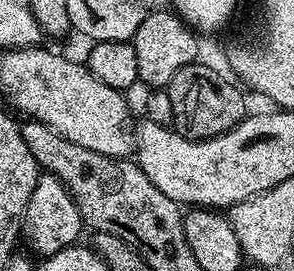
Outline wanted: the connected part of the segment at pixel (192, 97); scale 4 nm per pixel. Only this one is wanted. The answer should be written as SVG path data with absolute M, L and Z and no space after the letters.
M199 65L183 66L165 87L169 104L173 104L174 129L184 138L196 140L224 134L249 113L247 102L243 99L244 91L230 77L222 78L213 67Z

